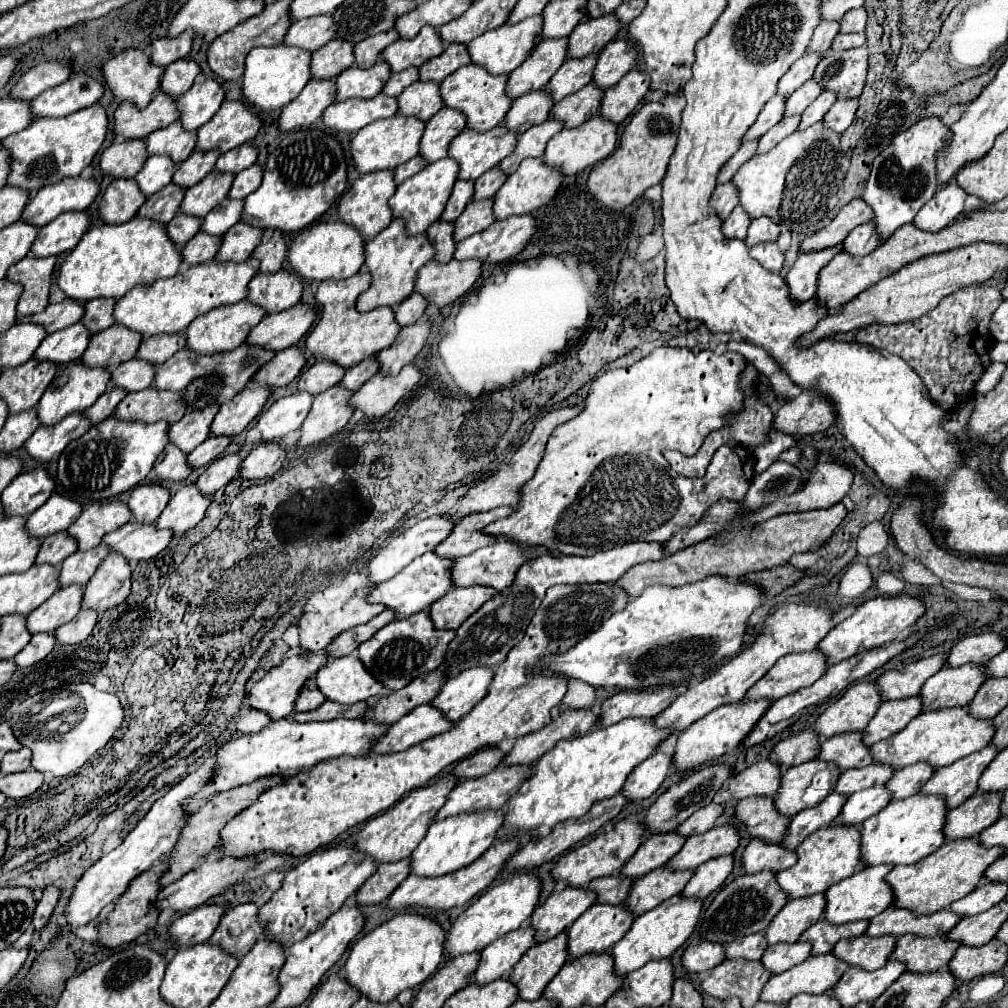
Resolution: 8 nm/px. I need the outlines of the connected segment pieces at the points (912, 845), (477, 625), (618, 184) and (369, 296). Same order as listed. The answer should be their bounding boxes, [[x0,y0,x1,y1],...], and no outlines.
[[861,794,945,866],[445,542,663,674],[587,92,685,210],[357,218,435,312]]

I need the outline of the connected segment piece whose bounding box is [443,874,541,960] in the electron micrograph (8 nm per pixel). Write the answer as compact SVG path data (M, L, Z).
M515 874L505 878L501 884L491 886L475 904L471 904L451 926L443 940L443 956L445 960L453 960L467 952L481 952L485 946L505 936L509 930L517 930L523 926L535 910L539 900L541 882L533 874Z

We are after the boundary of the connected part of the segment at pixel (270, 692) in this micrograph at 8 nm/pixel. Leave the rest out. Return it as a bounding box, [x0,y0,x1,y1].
[249,650,327,720]

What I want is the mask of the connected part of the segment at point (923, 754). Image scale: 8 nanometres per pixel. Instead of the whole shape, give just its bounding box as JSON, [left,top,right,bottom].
[869,708,993,768]

